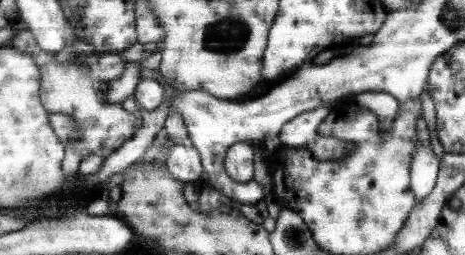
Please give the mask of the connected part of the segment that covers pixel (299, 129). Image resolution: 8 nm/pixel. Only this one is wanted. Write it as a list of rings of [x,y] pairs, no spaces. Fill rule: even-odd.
[[[319,106],[315,110],[307,110],[298,114],[297,117],[282,126],[278,134],[281,146],[286,149],[306,146],[315,150],[313,146],[315,146],[318,126],[322,124],[329,113],[327,106]]]

